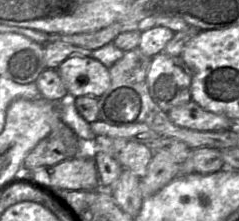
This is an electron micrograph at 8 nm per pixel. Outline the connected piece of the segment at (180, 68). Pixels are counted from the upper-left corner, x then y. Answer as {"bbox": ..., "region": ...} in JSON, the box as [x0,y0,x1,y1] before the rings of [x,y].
{"bbox":[146,52,191,113],"region":[[[161,52],[151,58],[146,81],[151,98],[166,113],[191,101],[191,71],[181,56]]]}

